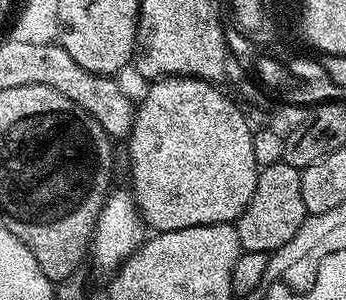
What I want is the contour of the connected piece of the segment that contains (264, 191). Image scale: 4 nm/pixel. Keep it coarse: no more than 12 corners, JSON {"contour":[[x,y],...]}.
{"contour":[[299,169],[259,171],[236,221],[243,252],[271,254],[308,215]]}

